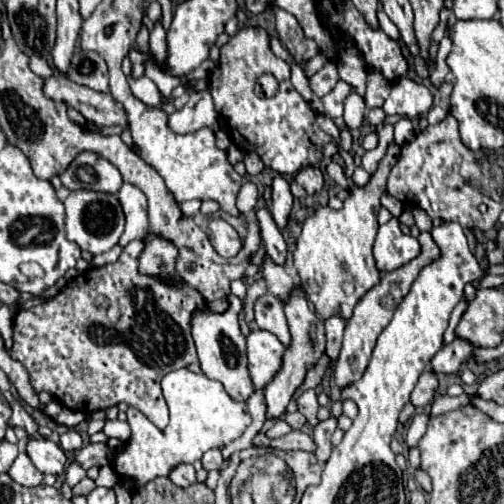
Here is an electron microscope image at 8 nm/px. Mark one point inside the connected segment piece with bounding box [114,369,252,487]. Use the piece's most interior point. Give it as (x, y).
(202, 415)

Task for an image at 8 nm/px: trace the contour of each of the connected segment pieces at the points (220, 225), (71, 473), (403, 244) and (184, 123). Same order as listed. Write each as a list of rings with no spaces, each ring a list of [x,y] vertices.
[[[216,217],[208,223],[206,235],[208,235],[212,247],[216,249],[216,253],[222,257],[234,257],[242,247],[242,239],[238,237],[238,233],[220,217]]]
[[[72,461],[70,465],[68,465],[68,469],[66,469],[66,483],[70,485],[70,487],[74,487],[80,479],[84,479],[86,477],[86,469],[78,463],[78,461]]]
[[[390,219],[386,225],[380,225],[376,241],[374,241],[374,259],[378,271],[398,269],[420,253],[420,243],[412,235],[404,235],[400,231],[398,219]]]
[[[192,91],[190,93],[190,99],[188,103],[172,113],[168,117],[168,127],[174,131],[174,133],[194,133],[202,127],[212,127],[216,125],[216,111],[214,111],[214,103],[212,103],[212,97],[208,91]]]

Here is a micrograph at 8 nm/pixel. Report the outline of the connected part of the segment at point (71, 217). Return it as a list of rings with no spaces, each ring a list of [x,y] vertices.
[[[80,189],[72,191],[64,205],[66,205],[66,237],[84,251],[90,251],[94,255],[106,253],[118,243],[120,235],[124,233],[124,213],[116,195]]]

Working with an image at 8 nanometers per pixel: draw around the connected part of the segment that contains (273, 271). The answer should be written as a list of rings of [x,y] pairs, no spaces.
[[[266,253],[264,255],[264,263],[262,263],[262,277],[268,285],[268,291],[272,295],[276,295],[280,301],[286,301],[288,299],[288,293],[292,291],[294,287],[294,281],[290,279],[290,275],[284,271],[282,265],[274,263],[270,259],[270,255]]]

